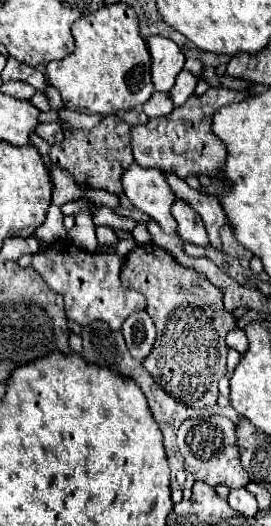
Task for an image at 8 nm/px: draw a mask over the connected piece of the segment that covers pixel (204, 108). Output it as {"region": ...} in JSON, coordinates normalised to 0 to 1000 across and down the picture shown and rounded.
{"region":[[[779,165],[742,184],[727,181],[697,184],[683,200],[638,207],[624,219],[550,226],[550,234],[535,238],[483,241],[483,279],[491,279],[498,306],[520,317],[572,317],[572,321],[638,329],[661,340],[683,340],[690,333],[734,333],[734,329],[786,337],[838,298],[830,272],[808,268],[801,257],[779,249],[786,215],[830,196],[897,192],[904,184],[919,184],[904,173]]]}

